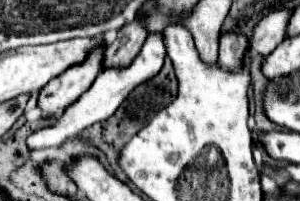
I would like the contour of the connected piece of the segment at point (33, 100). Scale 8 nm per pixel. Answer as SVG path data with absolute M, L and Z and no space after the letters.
M38 93L30 96L23 113L26 118L25 125L30 125L34 121L44 121L44 119L41 119L41 111L37 106L37 101Z

